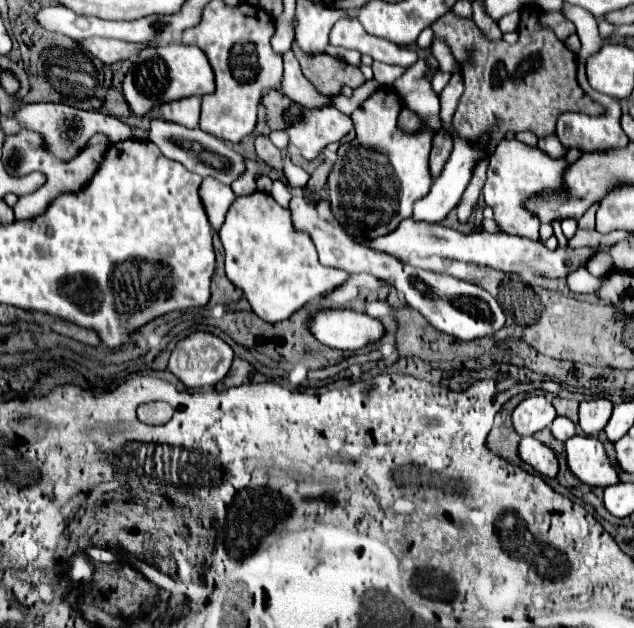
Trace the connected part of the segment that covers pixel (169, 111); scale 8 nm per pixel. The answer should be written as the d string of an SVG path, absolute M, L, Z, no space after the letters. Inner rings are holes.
M184 98L182 102L170 102L162 104L164 120L186 126L186 128L198 128L200 122L200 98Z

